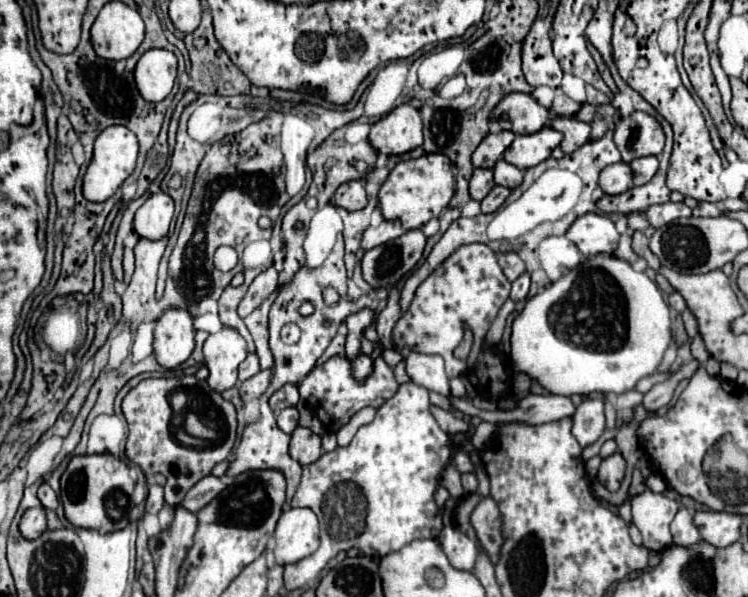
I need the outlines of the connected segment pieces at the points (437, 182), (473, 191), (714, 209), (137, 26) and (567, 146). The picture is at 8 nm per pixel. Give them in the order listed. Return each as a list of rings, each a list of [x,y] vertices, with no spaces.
[[[424,154],[406,162],[398,162],[380,188],[380,208],[386,220],[400,220],[404,230],[422,228],[430,218],[440,216],[454,196],[452,162],[444,154]]]
[[[476,168],[470,180],[470,196],[474,200],[484,200],[484,196],[494,188],[494,178],[490,168]]]
[[[698,202],[698,206],[692,210],[692,216],[720,216],[722,210],[712,202]]]
[[[108,2],[90,30],[92,48],[104,60],[130,58],[138,50],[142,38],[144,22],[140,14],[122,2]]]
[[[558,118],[552,122],[552,128],[564,134],[564,140],[560,142],[560,148],[564,154],[574,152],[576,148],[580,148],[582,144],[586,144],[590,140],[590,124],[580,122],[576,118]]]

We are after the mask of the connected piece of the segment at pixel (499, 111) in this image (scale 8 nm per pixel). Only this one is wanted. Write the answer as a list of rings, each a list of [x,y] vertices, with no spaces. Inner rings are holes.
[[[512,92],[512,94],[504,96],[500,100],[500,104],[494,108],[494,120],[498,120],[504,130],[512,130],[514,134],[534,134],[534,132],[542,130],[548,120],[548,114],[550,112],[544,106],[540,106],[532,98],[532,94],[524,94],[524,92]]]

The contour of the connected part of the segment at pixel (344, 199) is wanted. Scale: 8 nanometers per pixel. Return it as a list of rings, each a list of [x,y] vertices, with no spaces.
[[[360,180],[342,184],[334,194],[334,204],[346,210],[362,210],[366,206],[366,190]]]

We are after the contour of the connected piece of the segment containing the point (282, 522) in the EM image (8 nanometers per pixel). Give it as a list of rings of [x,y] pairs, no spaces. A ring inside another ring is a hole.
[[[290,508],[282,512],[274,534],[276,564],[294,564],[316,552],[320,544],[318,518],[310,508]]]

